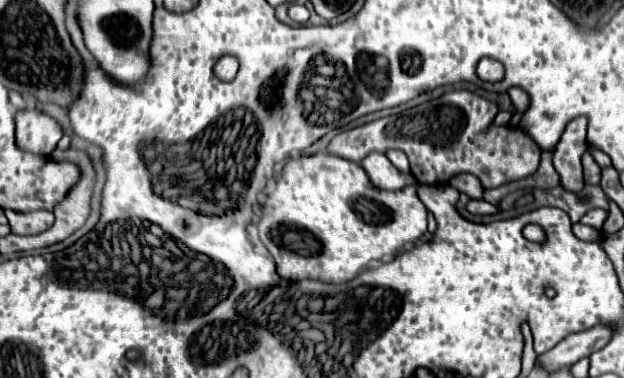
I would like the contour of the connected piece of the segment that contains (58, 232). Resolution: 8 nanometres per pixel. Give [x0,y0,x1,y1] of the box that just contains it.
[29,149,95,249]

